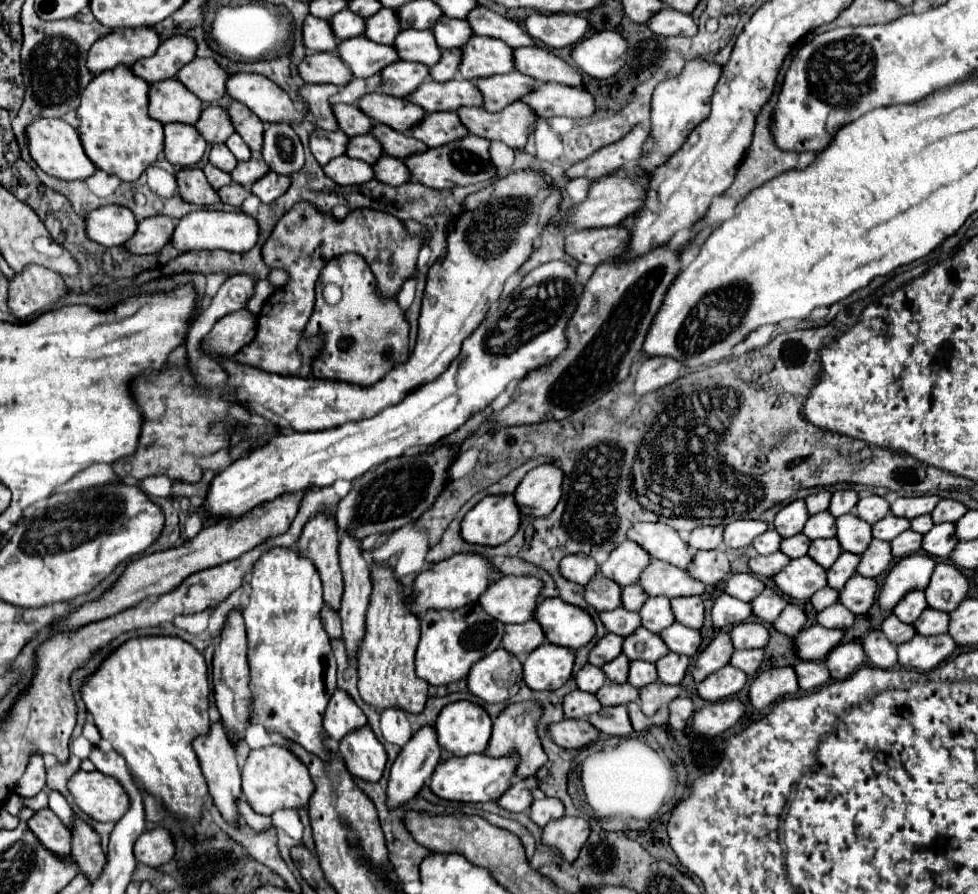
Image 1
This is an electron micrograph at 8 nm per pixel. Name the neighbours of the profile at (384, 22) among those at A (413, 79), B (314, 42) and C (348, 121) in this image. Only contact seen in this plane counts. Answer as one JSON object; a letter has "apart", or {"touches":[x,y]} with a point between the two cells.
{"A":"apart","B":"apart","C":"apart"}

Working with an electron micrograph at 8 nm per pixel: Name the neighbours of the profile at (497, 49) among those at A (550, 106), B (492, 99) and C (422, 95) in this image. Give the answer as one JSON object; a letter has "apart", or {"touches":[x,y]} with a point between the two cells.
{"A":"apart","B":{"touches":[494,75]},"C":{"touches":[466,79]}}

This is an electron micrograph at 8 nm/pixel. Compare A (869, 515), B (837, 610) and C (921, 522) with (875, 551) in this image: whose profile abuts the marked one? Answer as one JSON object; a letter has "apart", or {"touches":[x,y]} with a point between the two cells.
{"A":"apart","B":"apart","C":"apart"}

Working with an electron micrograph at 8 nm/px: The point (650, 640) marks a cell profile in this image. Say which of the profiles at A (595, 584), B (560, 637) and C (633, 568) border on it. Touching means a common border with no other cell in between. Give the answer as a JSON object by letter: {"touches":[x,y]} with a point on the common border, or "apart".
{"A":"apart","B":"apart","C":"apart"}

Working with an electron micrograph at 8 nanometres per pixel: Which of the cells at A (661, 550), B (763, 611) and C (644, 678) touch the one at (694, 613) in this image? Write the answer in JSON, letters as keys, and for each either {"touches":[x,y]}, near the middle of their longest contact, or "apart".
{"A":"apart","B":"apart","C":"apart"}

